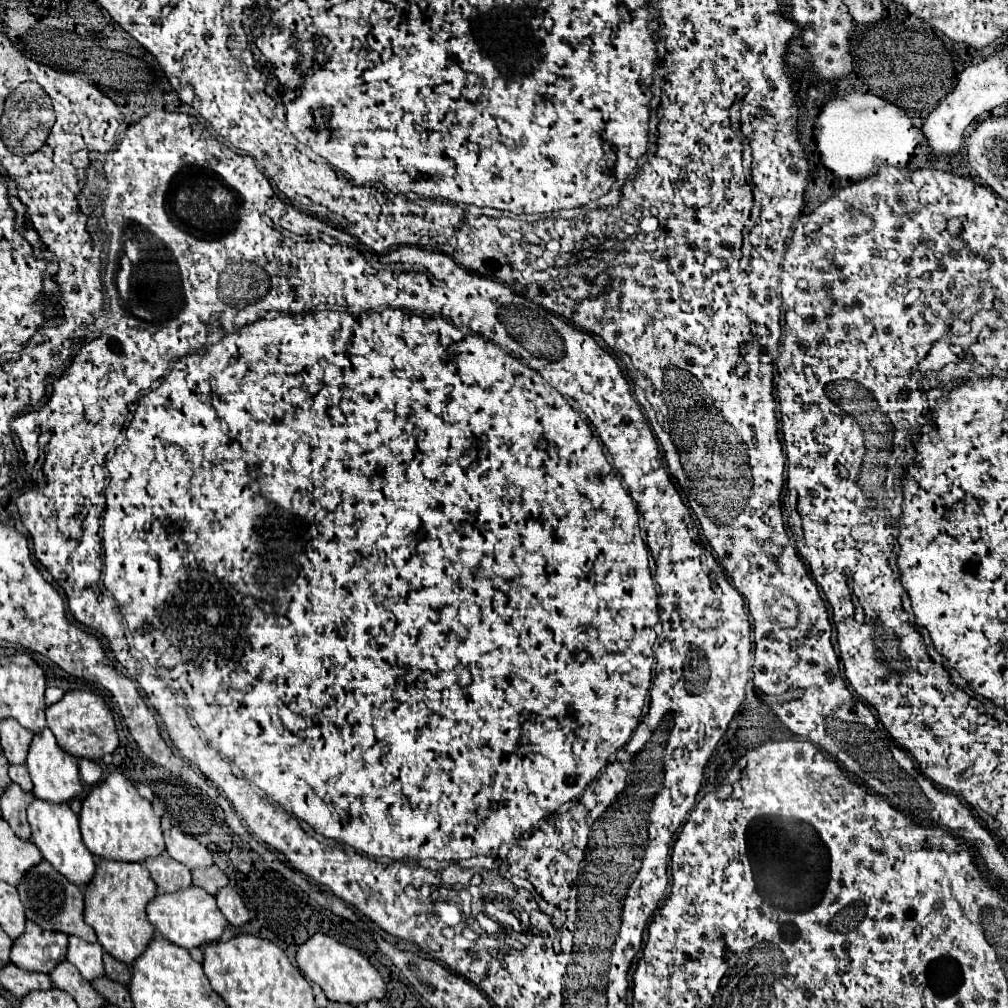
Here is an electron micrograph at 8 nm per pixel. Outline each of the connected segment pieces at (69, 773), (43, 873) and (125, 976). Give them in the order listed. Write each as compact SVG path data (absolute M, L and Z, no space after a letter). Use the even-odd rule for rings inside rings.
M43 729L39 733L35 733L33 743L31 743L31 751L27 755L27 769L31 773L33 779L33 795L41 801L47 803L69 803L71 799L79 797L83 791L81 785L81 777L79 777L79 769L77 769L77 759L67 755L55 741L55 735L49 729Z
M41 861L39 865L35 865L23 877L23 883L19 885L17 891L21 895L21 901L25 905L29 921L37 923L43 929L63 931L67 935L81 937L87 943L97 943L97 935L95 935L93 927L89 927L83 921L83 897L85 897L83 889L79 889L77 885L69 883L67 879L63 879L63 875L59 875L47 861Z
M103 955L103 963L105 963L105 971L107 971L107 977L115 983L123 983L123 985L129 985L131 981L131 969L129 965L113 959L111 955Z

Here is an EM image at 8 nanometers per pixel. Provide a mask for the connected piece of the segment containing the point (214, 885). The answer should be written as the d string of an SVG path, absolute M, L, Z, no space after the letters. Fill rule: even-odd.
M217 865L209 867L207 871L193 871L193 885L217 895L223 887L227 887L227 875Z

